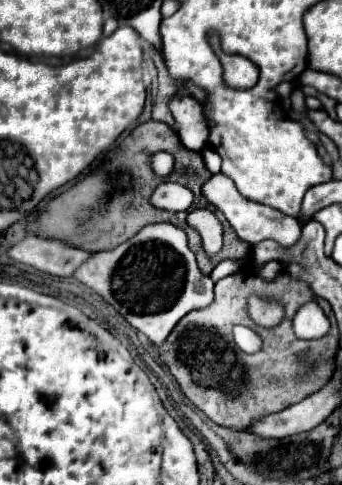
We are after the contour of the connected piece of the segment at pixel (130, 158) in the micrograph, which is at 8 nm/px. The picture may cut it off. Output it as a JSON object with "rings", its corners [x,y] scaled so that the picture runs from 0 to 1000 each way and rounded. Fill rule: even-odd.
{"rings":[[[430,249],[383,274],[383,303],[336,303],[330,311],[319,311],[307,320],[307,328],[260,361],[249,361],[202,394],[149,410],[137,419],[132,435],[114,435],[108,443],[96,443],[96,452],[73,468],[79,480],[108,485],[108,489],[167,493],[167,497],[184,497],[196,505],[213,505],[213,509],[249,513],[249,518],[295,518],[295,513],[330,513],[330,509],[365,501],[371,493],[383,493],[401,476],[412,476],[436,460],[488,456],[488,460],[529,468],[547,480],[553,513],[570,522],[588,563],[611,567],[623,559],[623,551],[652,534],[711,534],[711,530],[722,530],[728,518],[734,518],[728,501],[711,501],[705,493],[693,493],[687,476],[670,468],[658,447],[635,443],[640,456],[652,460],[652,472],[658,472],[652,513],[646,513],[640,526],[605,530],[599,518],[588,513],[582,480],[570,472],[558,472],[553,464],[541,464],[547,460],[541,456],[547,435],[541,439],[494,439],[494,435],[447,431],[436,423],[442,398],[471,377],[447,361],[447,353],[436,348],[436,332],[442,332],[442,320],[453,311],[512,315],[512,353],[494,369],[535,377],[547,390],[558,390],[570,398],[576,410],[588,410],[588,381],[617,365],[617,357],[599,348],[588,315],[541,307],[529,299],[529,291],[518,287],[518,278],[500,270],[494,258],[459,254],[459,249]],[[202,431],[213,431],[213,435],[202,439]]]}

